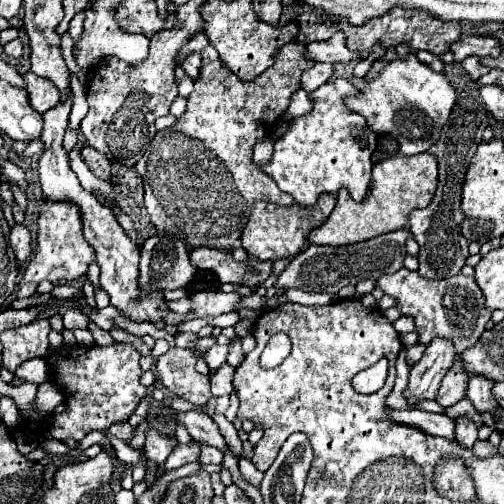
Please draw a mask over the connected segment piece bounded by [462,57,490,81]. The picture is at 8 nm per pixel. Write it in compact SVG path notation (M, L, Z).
M468 57L462 61L462 67L466 69L466 73L470 75L472 81L478 81L482 75L486 75L490 69L486 69L484 65L480 65L480 59L478 57Z

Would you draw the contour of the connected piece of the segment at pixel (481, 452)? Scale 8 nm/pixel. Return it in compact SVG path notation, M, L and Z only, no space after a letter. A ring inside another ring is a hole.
M476 441L472 449L474 449L476 457L488 457L488 455L496 455L498 453L498 449L490 441Z

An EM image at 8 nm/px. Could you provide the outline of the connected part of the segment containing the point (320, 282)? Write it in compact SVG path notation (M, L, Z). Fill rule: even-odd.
M400 229L394 233L378 235L364 243L354 243L352 247L308 247L304 253L294 257L294 261L279 275L274 287L287 290L291 288L293 279L296 279L296 283L308 283L308 291L324 291L336 295L346 285L356 285L364 279L380 279L380 275L398 271L402 267L408 237L410 231Z

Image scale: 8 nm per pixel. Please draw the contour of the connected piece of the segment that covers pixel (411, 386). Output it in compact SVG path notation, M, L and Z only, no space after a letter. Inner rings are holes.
M434 339L426 347L424 357L410 369L404 399L410 405L416 405L424 399L436 399L436 391L440 387L444 371L448 371L448 367L452 365L454 355L456 351L452 343L444 343L444 339Z

